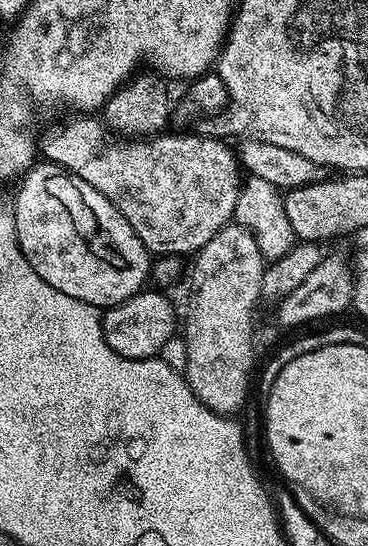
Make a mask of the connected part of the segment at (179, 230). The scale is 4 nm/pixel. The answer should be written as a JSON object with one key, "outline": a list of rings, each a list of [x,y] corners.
{"outline":[[[77,113],[72,117],[40,140],[40,154],[99,189],[127,217],[139,241],[154,256],[192,256],[219,229],[229,226],[241,192],[243,171],[228,142],[204,133],[162,133],[126,141],[92,114]]]}

